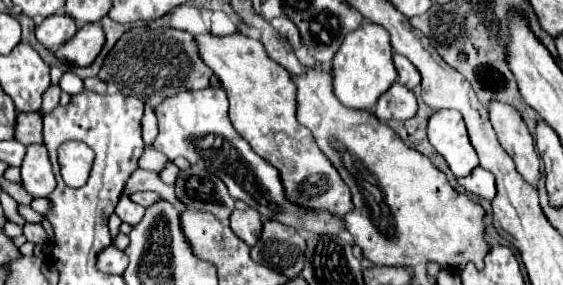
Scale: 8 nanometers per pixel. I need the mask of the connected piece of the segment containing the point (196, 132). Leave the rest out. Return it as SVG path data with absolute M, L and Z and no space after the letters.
M223 88L185 90L171 96L169 100L163 100L163 104L159 104L159 110L155 110L159 120L159 136L155 138L153 148L163 152L171 160L183 156L191 164L207 168L227 184L235 200L243 200L247 206L255 208L265 218L315 234L339 234L343 230L341 216L329 210L303 208L287 198L283 182L279 178L279 170L271 166L265 158L257 156L251 150L249 142L235 132L227 116L227 106L229 104Z

